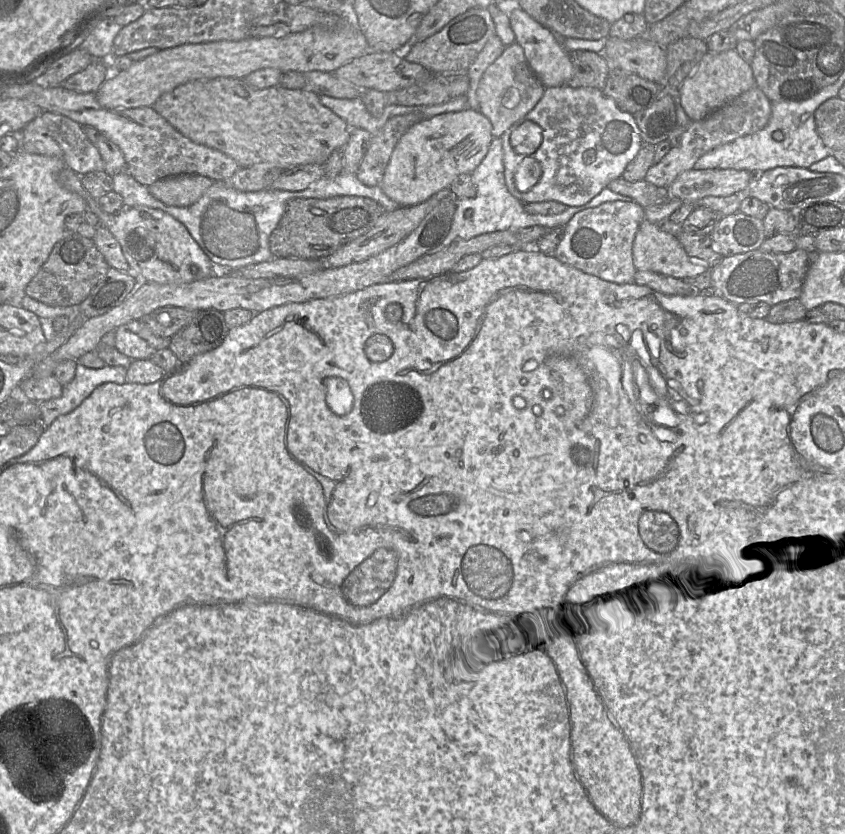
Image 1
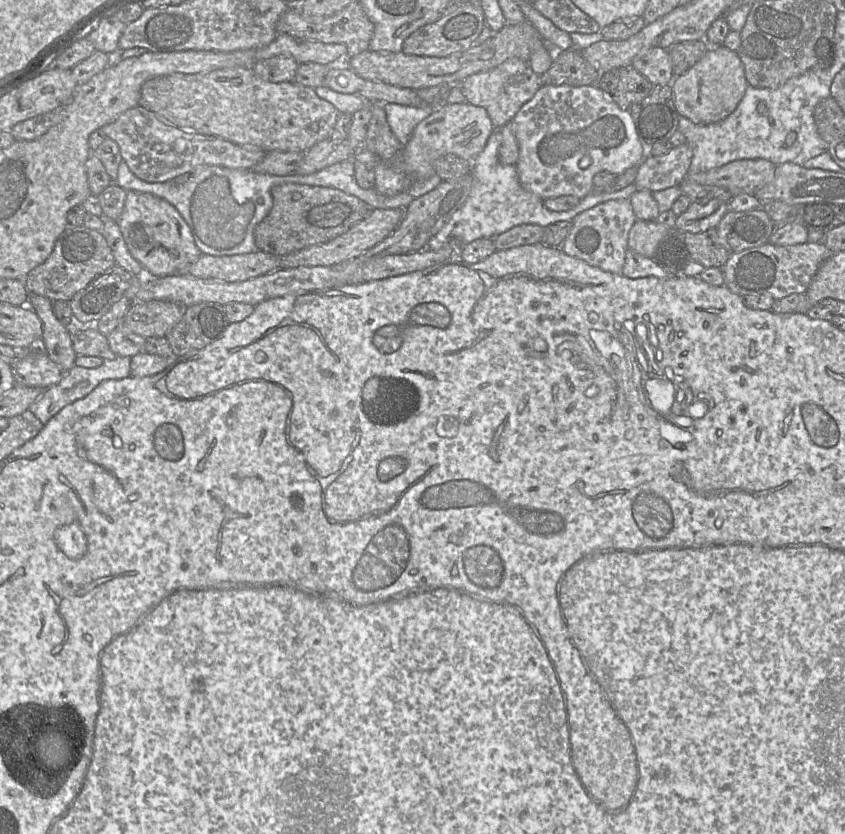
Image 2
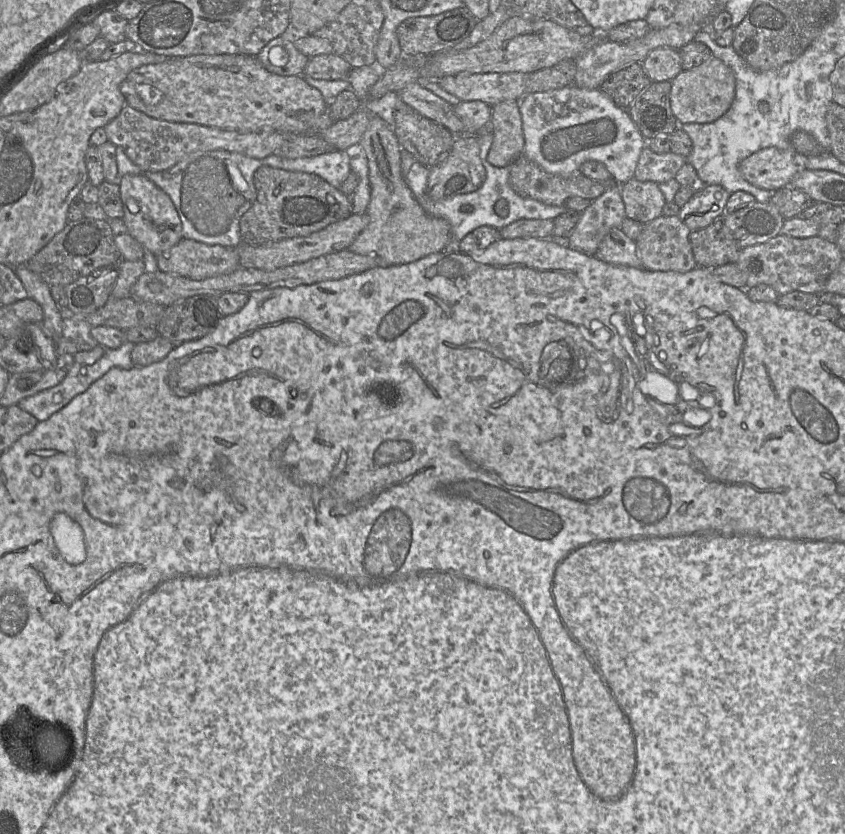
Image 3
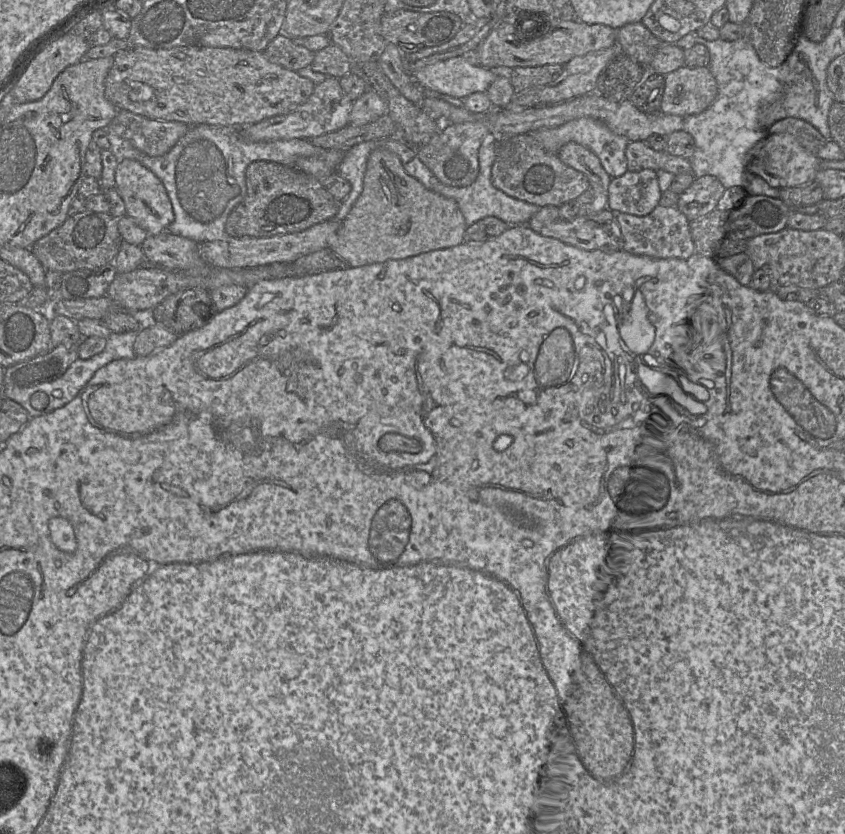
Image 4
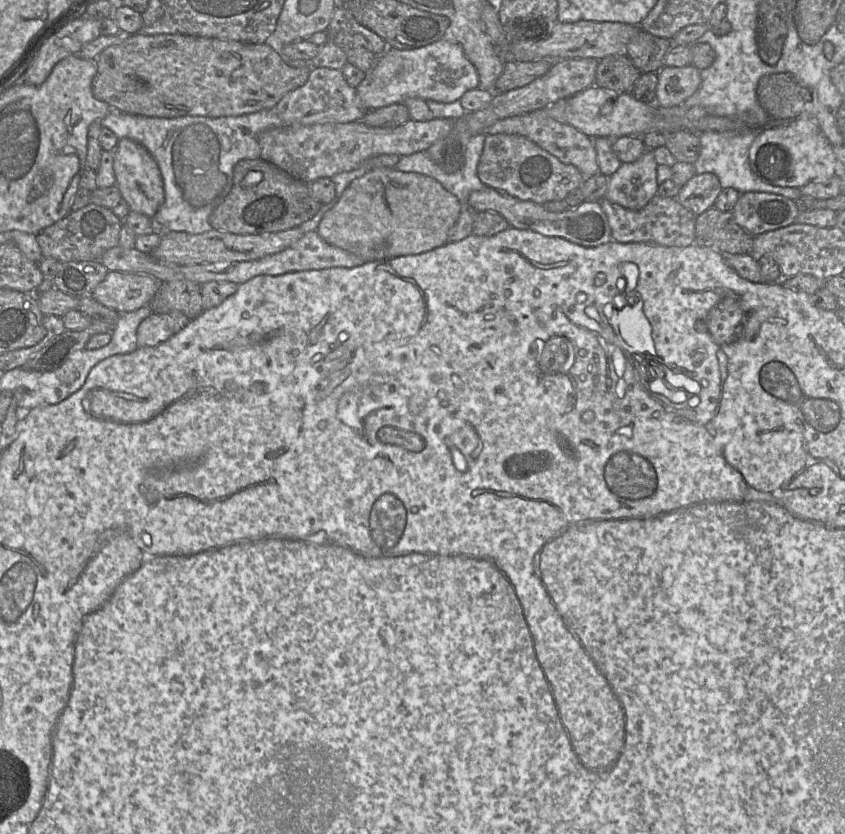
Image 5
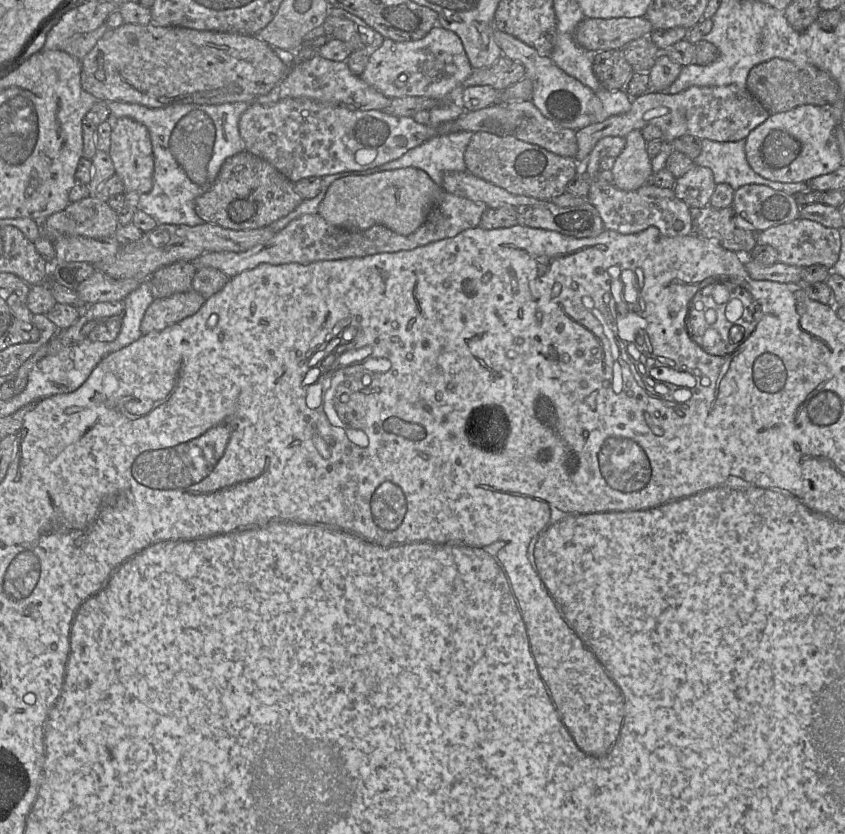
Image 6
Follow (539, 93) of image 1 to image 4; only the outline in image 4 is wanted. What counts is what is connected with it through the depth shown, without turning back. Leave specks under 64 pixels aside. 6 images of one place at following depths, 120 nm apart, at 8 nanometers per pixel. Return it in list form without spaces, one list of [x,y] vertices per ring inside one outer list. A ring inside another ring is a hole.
[[[457,56],[424,66],[412,77],[422,88],[434,90],[448,96],[463,99],[475,92],[486,92],[501,71],[484,68],[469,56]]]

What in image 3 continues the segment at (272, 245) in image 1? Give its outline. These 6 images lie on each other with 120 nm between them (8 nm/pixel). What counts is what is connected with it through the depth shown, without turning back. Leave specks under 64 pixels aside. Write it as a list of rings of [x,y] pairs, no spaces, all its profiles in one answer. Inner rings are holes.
[[[263,165],[254,174],[254,185],[256,200],[239,223],[242,243],[252,246],[308,236],[353,214],[351,197],[315,174]]]

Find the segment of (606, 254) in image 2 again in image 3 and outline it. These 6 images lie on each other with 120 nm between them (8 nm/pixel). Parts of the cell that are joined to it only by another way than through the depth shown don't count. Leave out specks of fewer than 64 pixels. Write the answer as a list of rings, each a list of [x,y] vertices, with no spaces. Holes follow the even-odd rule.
[[[615,184],[592,203],[581,213],[578,223],[566,238],[566,245],[577,252],[586,255],[595,255],[603,238],[613,228],[620,228],[626,218],[625,206],[620,193],[620,185]]]

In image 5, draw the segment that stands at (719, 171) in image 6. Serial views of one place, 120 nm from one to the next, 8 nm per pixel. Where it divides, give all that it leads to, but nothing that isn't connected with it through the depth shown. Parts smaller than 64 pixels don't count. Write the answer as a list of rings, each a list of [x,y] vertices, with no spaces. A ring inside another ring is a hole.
[[[705,131],[697,134],[701,143],[701,151],[698,159],[693,163],[696,174],[713,173],[718,177],[723,189],[734,188],[741,194],[745,192],[767,192],[778,194],[794,201],[801,196],[800,188],[770,185],[751,170],[748,155],[751,144],[758,134],[757,132],[720,133]]]

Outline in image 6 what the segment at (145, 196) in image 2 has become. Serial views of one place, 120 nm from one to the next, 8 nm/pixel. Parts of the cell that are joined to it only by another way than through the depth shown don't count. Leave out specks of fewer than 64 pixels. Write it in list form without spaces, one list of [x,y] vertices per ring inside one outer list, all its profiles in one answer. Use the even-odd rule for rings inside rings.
[[[128,117],[112,121],[111,144],[109,152],[115,173],[122,180],[124,194],[135,199],[149,193],[153,188],[154,156],[150,134],[146,126]]]

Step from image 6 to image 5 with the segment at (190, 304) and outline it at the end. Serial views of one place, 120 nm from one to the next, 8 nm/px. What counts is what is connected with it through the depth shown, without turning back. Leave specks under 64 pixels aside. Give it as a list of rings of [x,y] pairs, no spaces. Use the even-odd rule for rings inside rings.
[[[180,312],[168,314],[151,313],[137,329],[138,347],[153,347],[167,341],[181,331],[189,318]]]

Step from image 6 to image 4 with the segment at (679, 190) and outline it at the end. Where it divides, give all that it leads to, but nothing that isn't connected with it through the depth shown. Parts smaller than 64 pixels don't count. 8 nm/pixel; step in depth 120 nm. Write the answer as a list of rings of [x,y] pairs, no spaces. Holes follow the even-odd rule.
[[[702,176],[679,195],[677,208],[692,221],[715,211],[725,192],[715,176]]]

